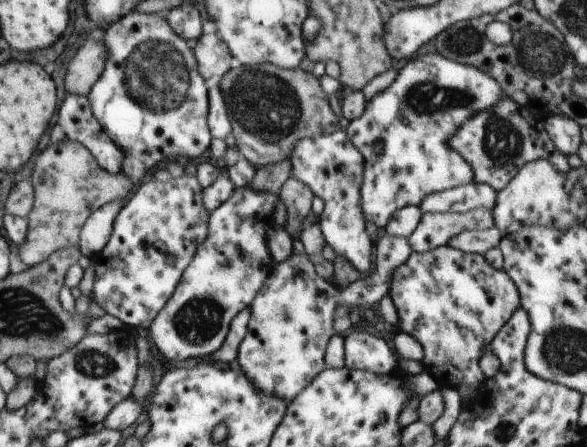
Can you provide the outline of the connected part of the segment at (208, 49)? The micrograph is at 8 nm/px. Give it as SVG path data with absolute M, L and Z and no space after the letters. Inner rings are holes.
M204 33L191 44L201 77L220 77L230 69L228 47L215 33Z

